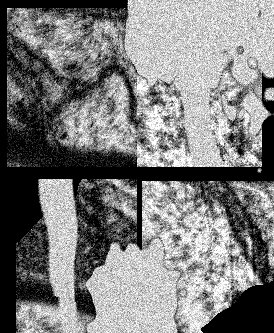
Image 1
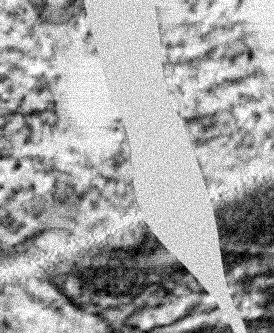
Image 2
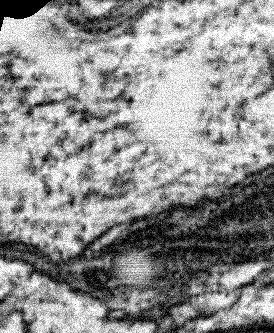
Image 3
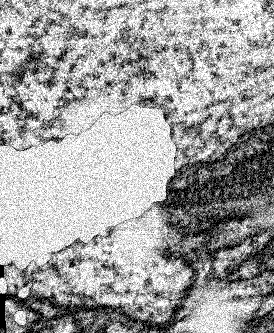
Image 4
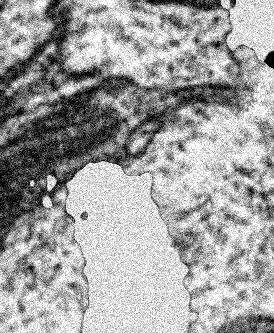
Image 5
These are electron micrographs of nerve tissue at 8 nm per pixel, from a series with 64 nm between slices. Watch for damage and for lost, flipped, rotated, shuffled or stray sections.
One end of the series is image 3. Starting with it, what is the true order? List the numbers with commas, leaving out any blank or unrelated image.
3, 2, 4, 5, 1

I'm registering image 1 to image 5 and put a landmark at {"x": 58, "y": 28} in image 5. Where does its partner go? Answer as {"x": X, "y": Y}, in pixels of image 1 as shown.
{"x": 95, "y": 95}

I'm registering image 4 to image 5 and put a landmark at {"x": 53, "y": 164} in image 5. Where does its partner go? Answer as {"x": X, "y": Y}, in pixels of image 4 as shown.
{"x": 233, "y": 172}

